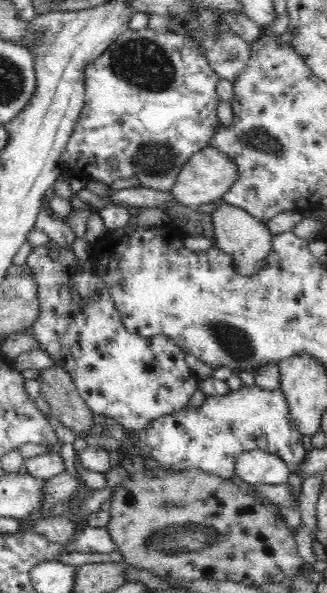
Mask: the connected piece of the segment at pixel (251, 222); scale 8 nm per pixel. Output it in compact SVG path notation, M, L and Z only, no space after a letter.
M222 200L216 202L216 208L210 215L215 232L216 246L234 259L236 273L246 276L255 275L263 267L272 250L273 234L268 230L264 221L258 220L244 209Z

